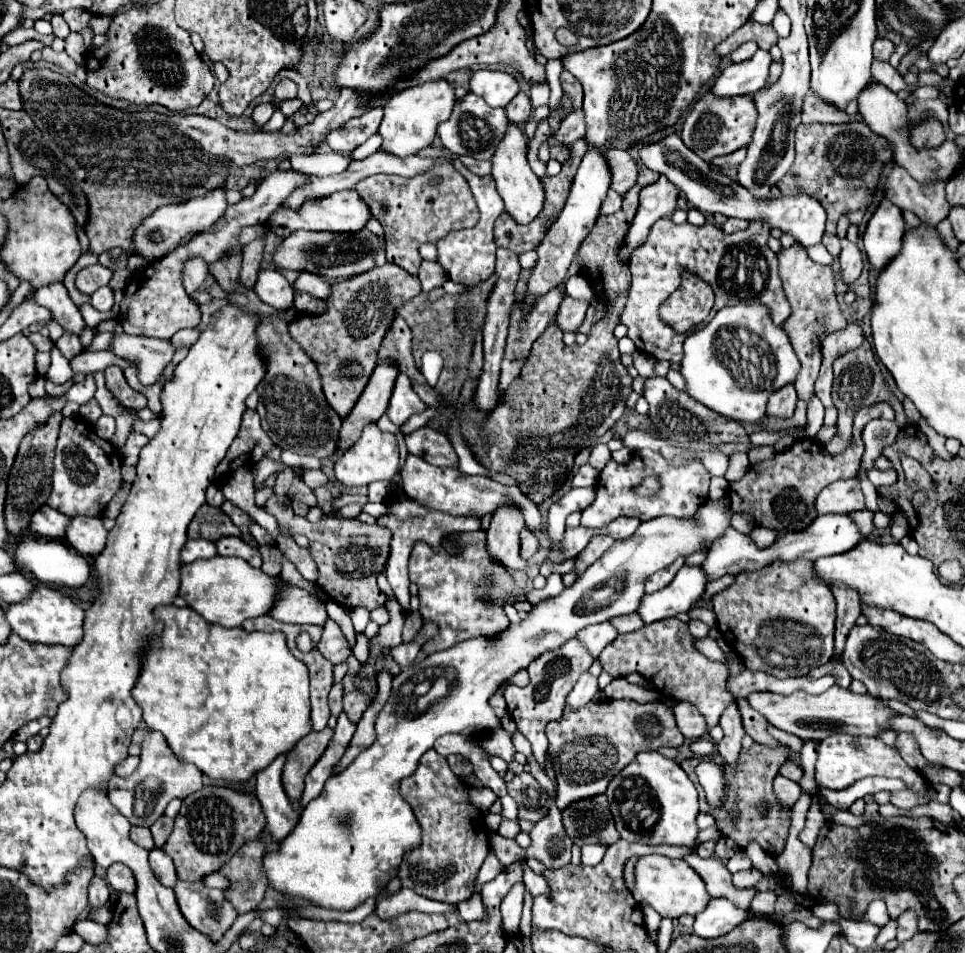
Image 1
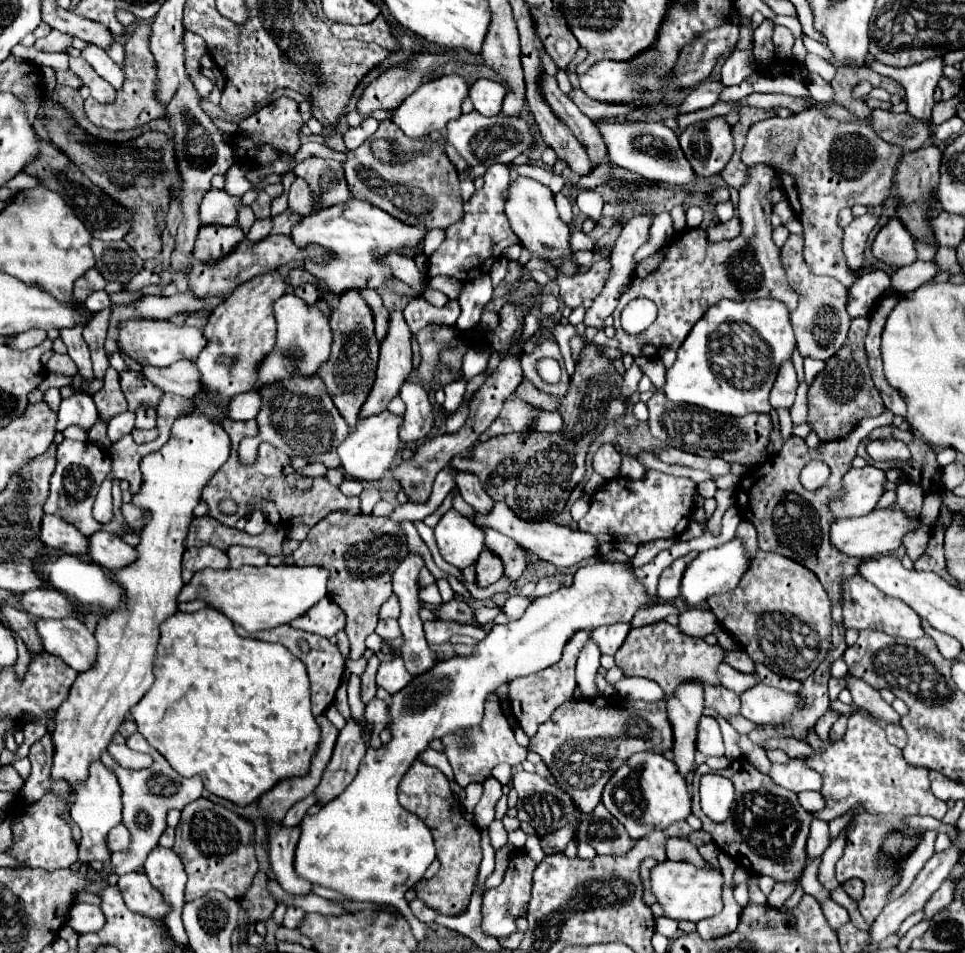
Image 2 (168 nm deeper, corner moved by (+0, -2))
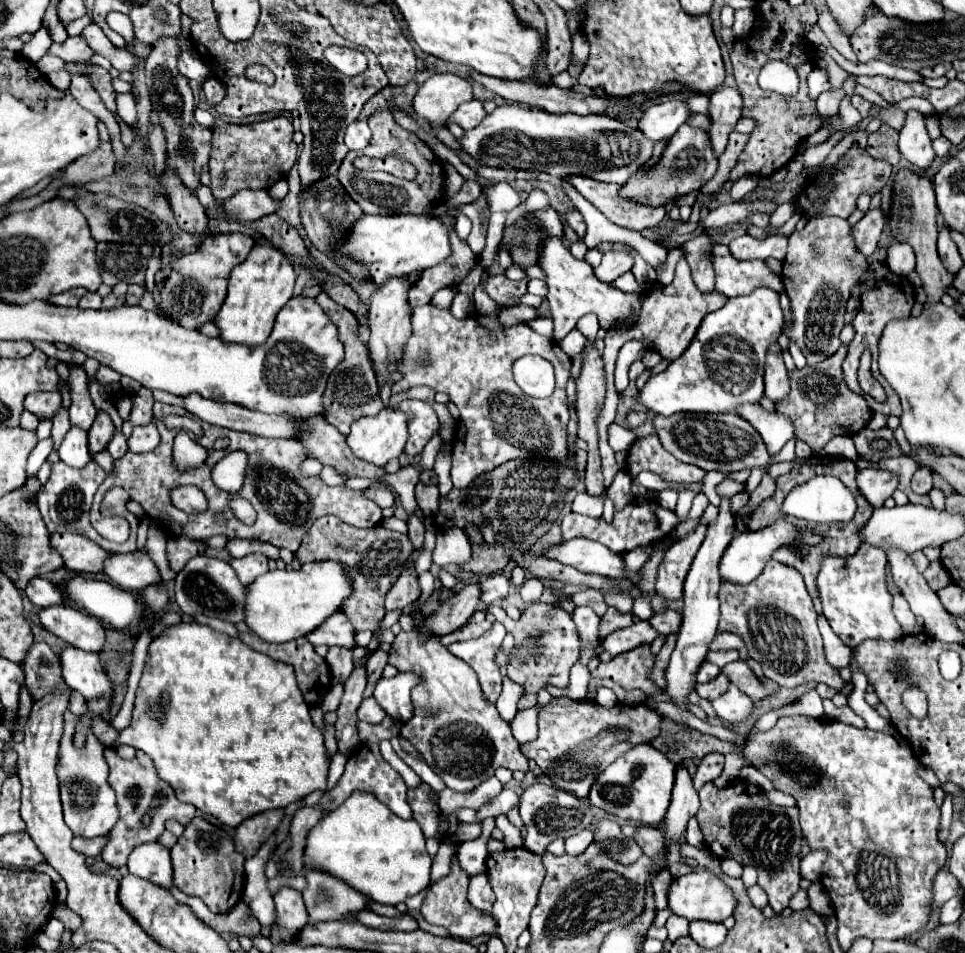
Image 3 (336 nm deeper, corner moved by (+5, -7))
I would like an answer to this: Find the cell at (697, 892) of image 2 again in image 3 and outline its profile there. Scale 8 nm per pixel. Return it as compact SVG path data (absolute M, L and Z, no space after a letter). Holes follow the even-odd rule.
M696 868L686 876L680 876L672 882L668 894L668 906L674 914L688 918L688 920L710 920L710 922L724 922L736 910L736 896L716 874Z

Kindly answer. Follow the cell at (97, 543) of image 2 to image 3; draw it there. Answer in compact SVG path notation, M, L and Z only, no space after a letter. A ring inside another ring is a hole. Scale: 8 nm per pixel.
M144 552L132 554L114 554L104 564L104 574L124 590L144 590L144 586L154 586L162 582L160 570L152 562L152 558Z

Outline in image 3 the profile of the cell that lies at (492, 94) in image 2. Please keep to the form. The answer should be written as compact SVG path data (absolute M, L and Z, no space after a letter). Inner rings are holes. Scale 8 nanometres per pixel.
M470 100L470 102L464 102L464 104L452 114L452 118L448 118L446 124L458 124L458 126L462 126L464 130L470 130L470 128L478 126L484 118L486 118L486 112L484 112L484 108L482 108L482 102L480 102L480 100Z

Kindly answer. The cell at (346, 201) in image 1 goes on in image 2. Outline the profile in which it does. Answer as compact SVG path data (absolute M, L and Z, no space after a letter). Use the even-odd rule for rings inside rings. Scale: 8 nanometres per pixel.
M351 197L341 205L307 215L291 229L291 237L297 245L319 243L335 253L337 259L327 267L319 267L319 264L311 261L304 264L305 269L321 281L333 295L341 295L349 289L363 289L363 287L377 289L391 273L387 267L377 265L373 249L377 249L381 255L389 251L401 253L405 245L417 245L417 241L421 241L423 235L425 235L423 225L405 225L395 217L389 217L389 213L377 209L375 205L369 205L369 201L357 201L355 197Z

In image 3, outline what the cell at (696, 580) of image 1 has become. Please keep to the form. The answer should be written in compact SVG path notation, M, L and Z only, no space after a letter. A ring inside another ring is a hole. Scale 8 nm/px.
M784 520L774 522L772 526L766 526L764 530L758 530L758 532L740 532L738 536L734 536L734 540L730 542L730 546L726 548L726 552L720 560L720 576L728 582L748 584L764 570L766 562L772 558L772 554L780 546L794 546L794 544L814 546L816 542L820 542L818 534L812 534L810 530L796 530L796 526L792 526L790 522L784 522Z

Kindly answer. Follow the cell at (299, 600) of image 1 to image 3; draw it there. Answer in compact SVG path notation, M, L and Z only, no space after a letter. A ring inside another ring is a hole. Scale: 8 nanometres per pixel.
M336 612L322 626L318 626L310 634L306 634L306 638L314 646L324 644L324 646L342 646L342 648L350 648L352 650L352 648L356 648L354 634L356 634L354 626L346 618L346 614L344 612Z

